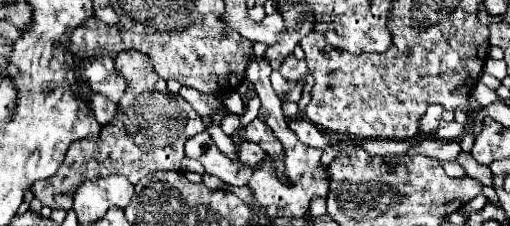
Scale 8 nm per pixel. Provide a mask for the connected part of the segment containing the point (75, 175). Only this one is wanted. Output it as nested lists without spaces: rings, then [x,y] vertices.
[[[125,50],[119,52],[113,62],[117,74],[127,82],[125,94],[117,104],[115,118],[101,128],[97,138],[73,142],[57,174],[31,186],[35,198],[39,198],[43,206],[49,206],[51,210],[71,210],[73,192],[77,192],[79,184],[91,178],[121,174],[129,178],[131,184],[137,184],[143,176],[157,170],[179,170],[181,160],[185,158],[185,142],[205,130],[201,116],[191,108],[191,104],[185,102],[179,94],[169,92],[165,80],[153,72],[153,64],[145,52]]]

